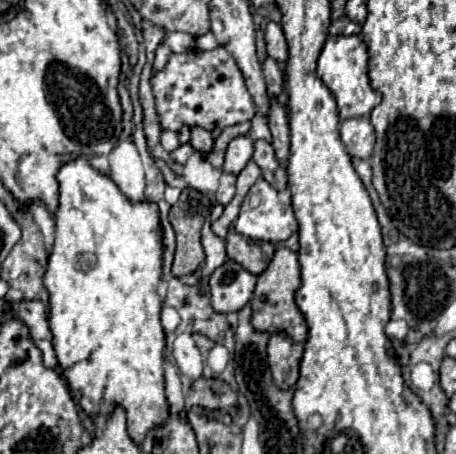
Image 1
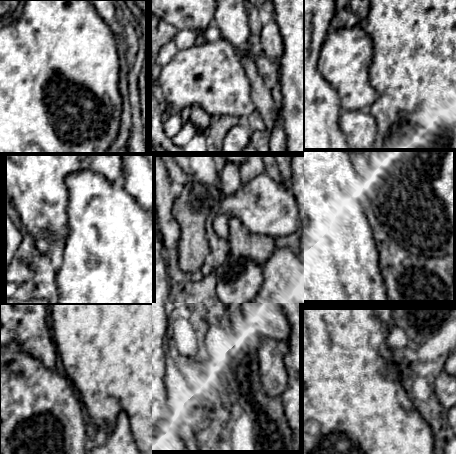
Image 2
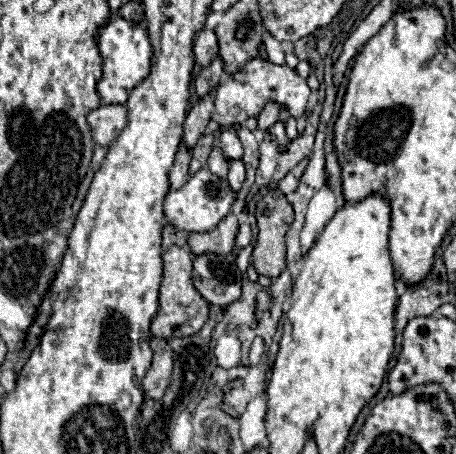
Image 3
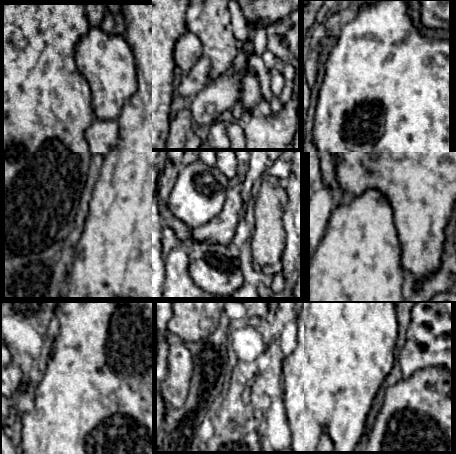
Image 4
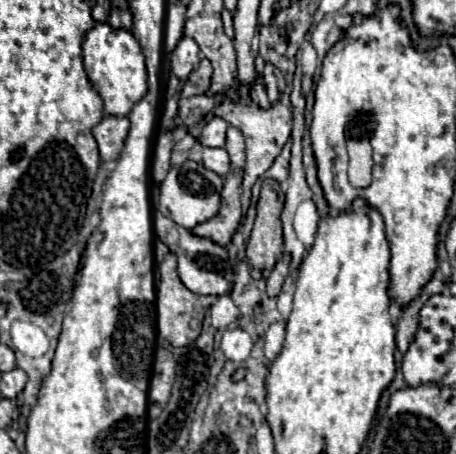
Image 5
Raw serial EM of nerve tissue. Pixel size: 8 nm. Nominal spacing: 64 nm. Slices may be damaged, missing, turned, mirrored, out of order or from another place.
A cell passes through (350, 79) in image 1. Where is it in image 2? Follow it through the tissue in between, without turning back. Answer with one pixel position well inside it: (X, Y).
(344, 62)

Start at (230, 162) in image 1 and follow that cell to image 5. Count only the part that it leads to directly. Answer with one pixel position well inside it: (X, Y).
(215, 135)

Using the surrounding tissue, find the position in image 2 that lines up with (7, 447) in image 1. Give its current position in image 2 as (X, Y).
(8, 441)

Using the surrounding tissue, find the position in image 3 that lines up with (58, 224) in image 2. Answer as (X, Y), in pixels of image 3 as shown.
(403, 239)

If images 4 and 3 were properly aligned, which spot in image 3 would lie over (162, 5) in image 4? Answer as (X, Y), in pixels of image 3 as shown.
(191, 3)

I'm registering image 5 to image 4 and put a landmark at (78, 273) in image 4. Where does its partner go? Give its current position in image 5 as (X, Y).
(86, 280)

